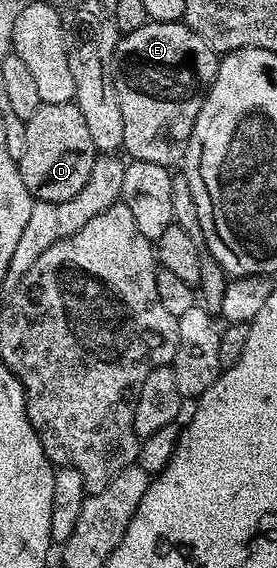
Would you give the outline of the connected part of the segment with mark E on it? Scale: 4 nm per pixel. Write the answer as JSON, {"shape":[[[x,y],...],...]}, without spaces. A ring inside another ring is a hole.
{"shape":[[[169,20],[148,22],[145,26],[141,26],[141,30],[128,32],[120,39],[118,46],[115,47],[115,85],[119,95],[121,118],[125,121],[125,138],[123,139],[122,151],[124,153],[128,152],[128,157],[131,160],[157,162],[157,166],[165,166],[168,169],[182,161],[189,146],[189,138],[193,134],[193,126],[197,122],[197,114],[201,114],[201,106],[205,102],[207,91],[211,88],[211,83],[215,81],[215,75],[219,69],[219,61],[220,57],[207,45],[205,38],[201,38],[188,24],[182,22],[172,22]]]}

